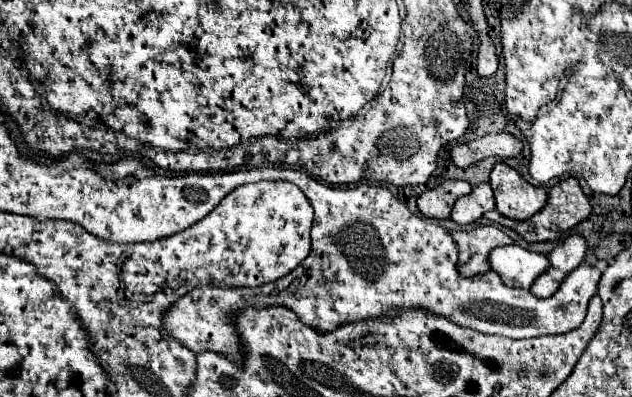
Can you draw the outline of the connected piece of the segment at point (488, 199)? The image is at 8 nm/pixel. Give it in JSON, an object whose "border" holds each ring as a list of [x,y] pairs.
{"border":[[[481,183],[467,197],[457,199],[457,203],[451,211],[451,219],[459,225],[467,225],[467,223],[477,221],[483,213],[487,213],[491,209],[495,209],[493,189],[489,183]]]}

